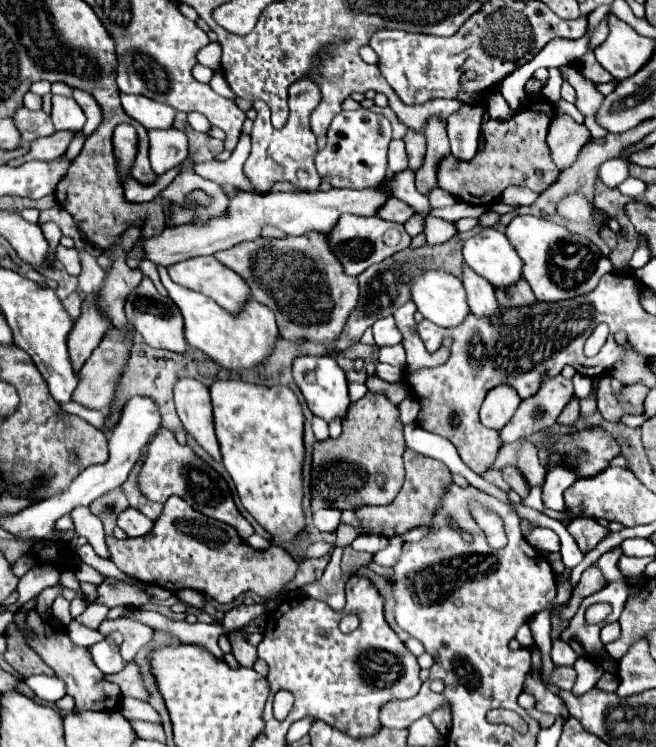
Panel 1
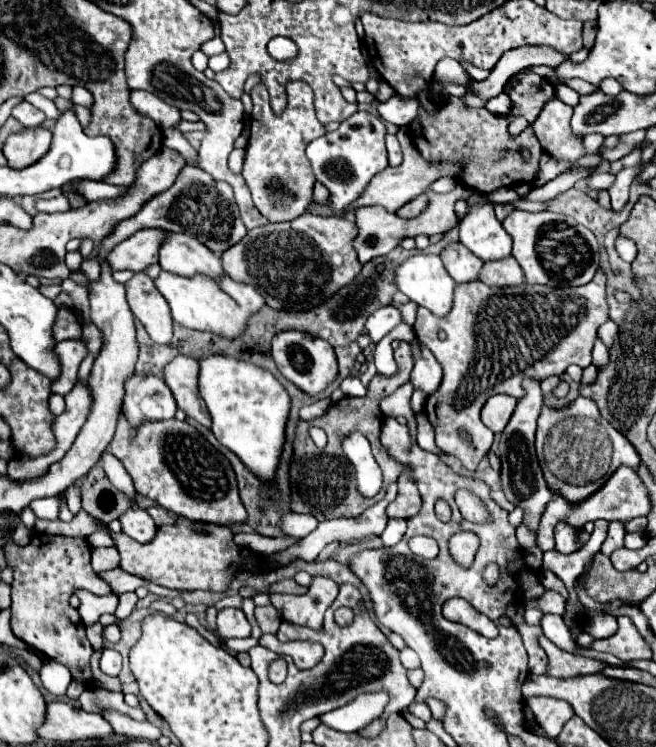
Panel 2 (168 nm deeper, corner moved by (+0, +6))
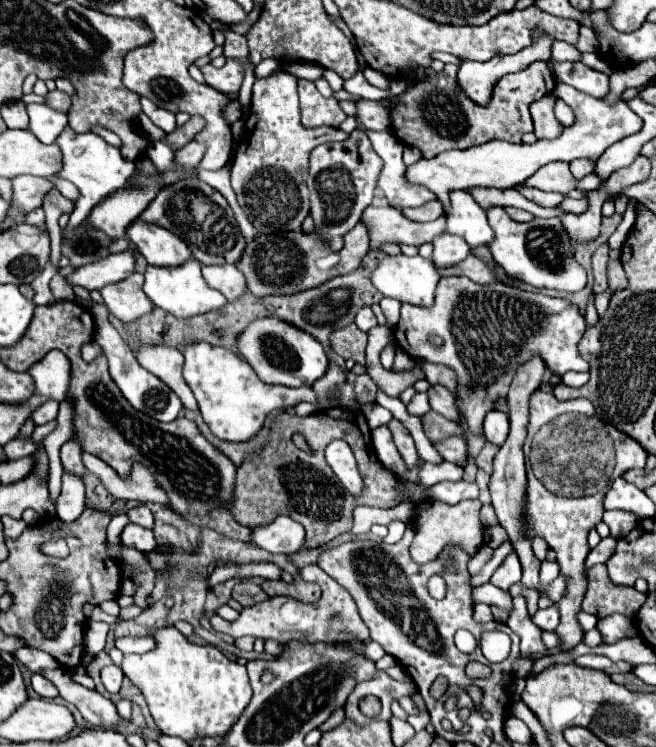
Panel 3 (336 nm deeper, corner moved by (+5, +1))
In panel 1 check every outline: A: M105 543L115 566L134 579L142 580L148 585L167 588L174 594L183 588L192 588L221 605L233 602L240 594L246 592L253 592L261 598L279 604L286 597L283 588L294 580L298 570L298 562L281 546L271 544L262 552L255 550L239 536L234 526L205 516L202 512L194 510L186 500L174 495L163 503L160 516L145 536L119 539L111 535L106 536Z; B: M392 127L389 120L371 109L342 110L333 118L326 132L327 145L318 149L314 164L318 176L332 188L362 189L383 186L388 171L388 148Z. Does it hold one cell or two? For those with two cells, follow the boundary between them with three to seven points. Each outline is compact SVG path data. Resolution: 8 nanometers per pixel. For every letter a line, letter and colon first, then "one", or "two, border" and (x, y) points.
A: one
B: one

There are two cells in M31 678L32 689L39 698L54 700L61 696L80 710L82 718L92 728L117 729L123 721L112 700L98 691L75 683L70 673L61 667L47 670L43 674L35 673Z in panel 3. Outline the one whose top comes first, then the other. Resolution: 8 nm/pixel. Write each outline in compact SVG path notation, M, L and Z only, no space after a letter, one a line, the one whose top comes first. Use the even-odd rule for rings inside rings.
M56 667L43 674L51 683L55 683L59 696L80 710L82 718L92 728L117 729L119 723L123 721L112 700L102 696L98 691L86 689L79 683L75 683L65 669Z
M35 673L31 678L32 689L39 698L54 700L54 698L59 697L55 683L51 683L44 674Z

